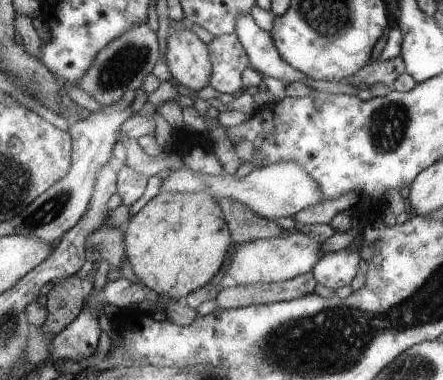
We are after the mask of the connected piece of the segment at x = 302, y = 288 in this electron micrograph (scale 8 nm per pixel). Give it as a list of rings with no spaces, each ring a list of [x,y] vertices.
[[[312,271],[291,280],[254,285],[231,285],[216,297],[219,310],[238,309],[251,305],[264,305],[279,301],[290,301],[315,292],[317,281]]]

